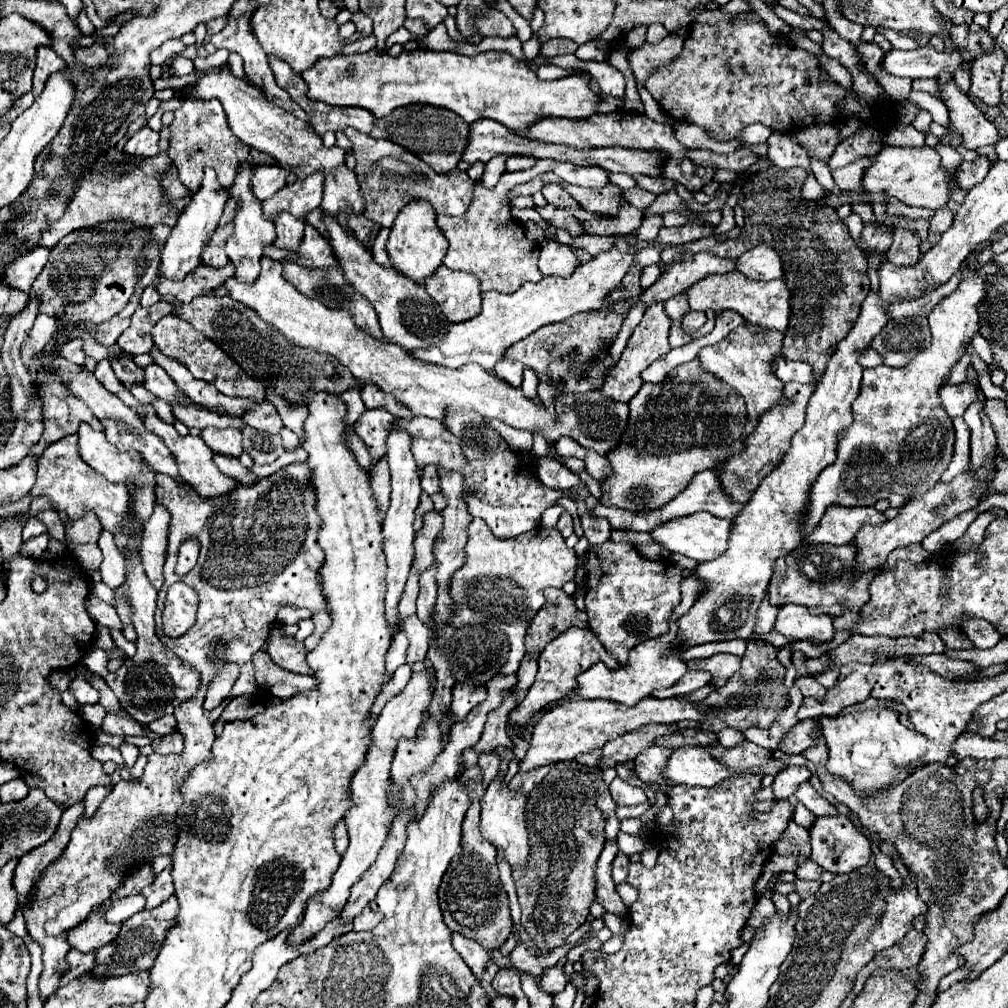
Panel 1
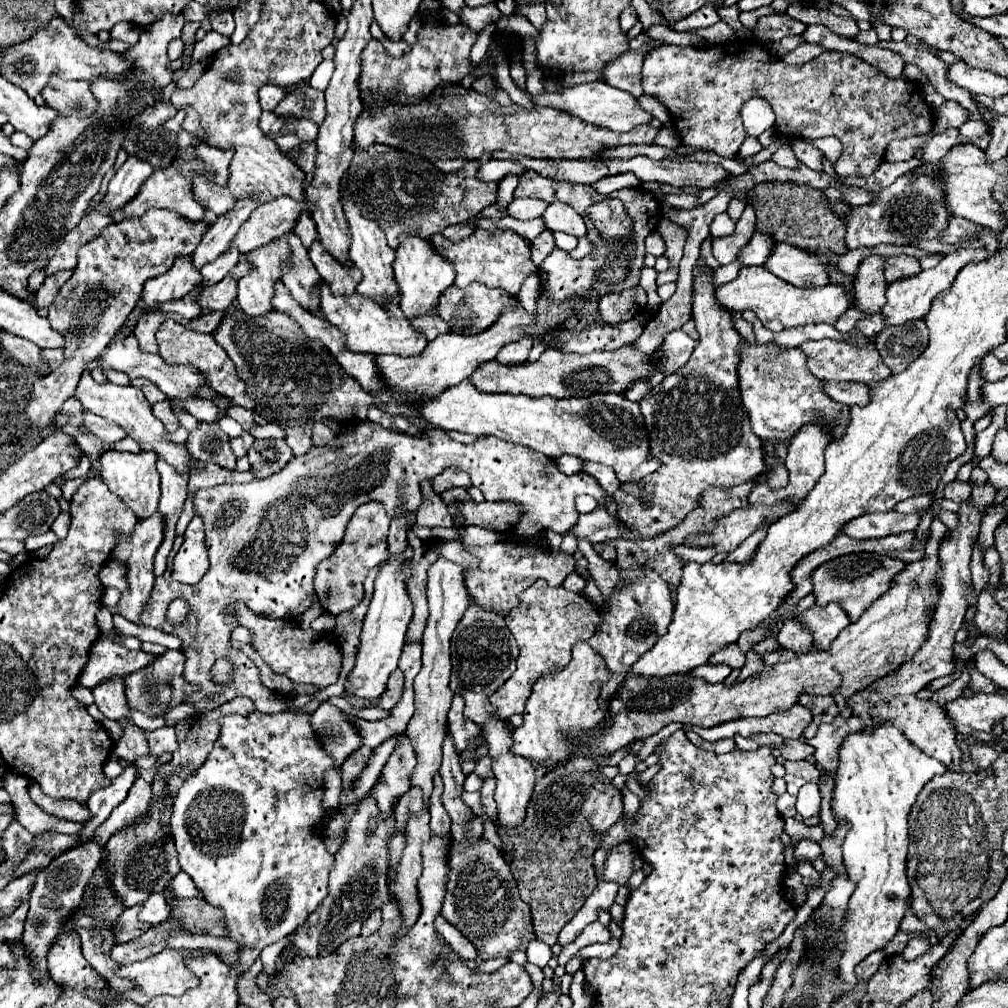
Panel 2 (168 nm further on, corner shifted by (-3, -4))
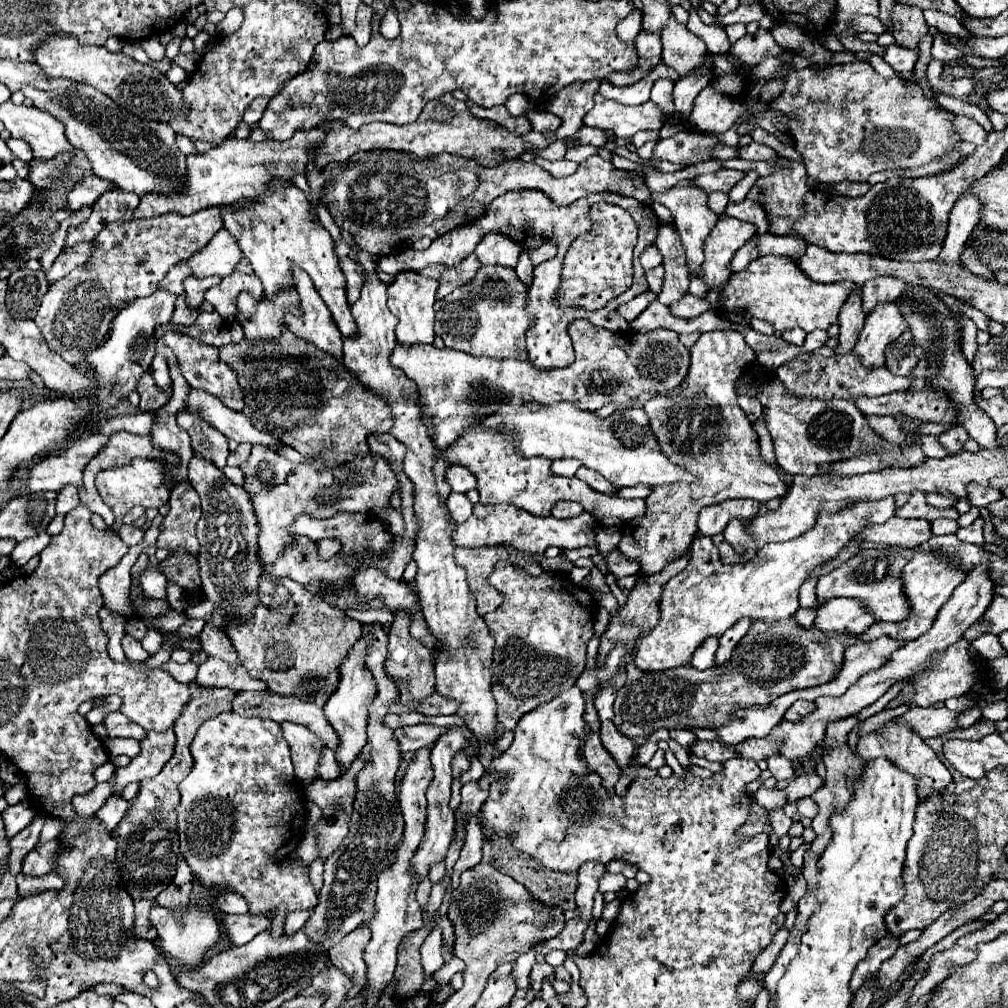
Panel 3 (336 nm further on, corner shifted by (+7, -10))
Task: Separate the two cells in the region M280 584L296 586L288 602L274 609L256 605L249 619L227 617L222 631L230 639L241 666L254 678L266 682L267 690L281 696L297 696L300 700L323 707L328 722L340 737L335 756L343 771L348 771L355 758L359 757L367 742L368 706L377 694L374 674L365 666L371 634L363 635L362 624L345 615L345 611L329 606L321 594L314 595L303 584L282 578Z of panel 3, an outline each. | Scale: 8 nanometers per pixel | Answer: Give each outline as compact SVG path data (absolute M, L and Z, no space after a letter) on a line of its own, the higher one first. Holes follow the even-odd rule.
M284 577L280 584L296 586L288 602L274 609L256 605L249 619L227 617L222 631L230 639L240 665L250 676L266 682L269 692L297 696L323 707L336 691L340 665L361 638L362 624L348 618L345 611L329 606L321 594L311 594L295 580Z
M371 634L361 635L339 667L339 680L336 691L329 696L324 713L328 722L336 730L340 737L339 747L335 750L335 756L343 771L348 771L355 758L359 757L367 742L368 706L377 694L377 683L374 674L365 666L365 655L368 654L369 642L373 640Z

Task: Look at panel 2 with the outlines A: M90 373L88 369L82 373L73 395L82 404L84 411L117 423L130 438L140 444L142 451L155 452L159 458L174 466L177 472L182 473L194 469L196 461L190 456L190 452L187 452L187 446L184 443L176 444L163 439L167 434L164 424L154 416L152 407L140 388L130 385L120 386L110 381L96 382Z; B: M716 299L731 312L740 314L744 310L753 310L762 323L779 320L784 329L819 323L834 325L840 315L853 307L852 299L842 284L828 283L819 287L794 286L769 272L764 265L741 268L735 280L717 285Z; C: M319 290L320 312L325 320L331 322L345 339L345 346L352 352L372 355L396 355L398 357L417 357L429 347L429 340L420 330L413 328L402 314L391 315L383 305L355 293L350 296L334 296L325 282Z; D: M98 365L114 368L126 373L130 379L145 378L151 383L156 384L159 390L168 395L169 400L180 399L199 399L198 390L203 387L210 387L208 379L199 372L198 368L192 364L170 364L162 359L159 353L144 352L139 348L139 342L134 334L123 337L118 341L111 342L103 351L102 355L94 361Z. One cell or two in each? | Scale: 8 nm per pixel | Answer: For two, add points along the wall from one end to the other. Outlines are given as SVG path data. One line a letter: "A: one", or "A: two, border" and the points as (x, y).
A: one
B: one
C: one
D: one

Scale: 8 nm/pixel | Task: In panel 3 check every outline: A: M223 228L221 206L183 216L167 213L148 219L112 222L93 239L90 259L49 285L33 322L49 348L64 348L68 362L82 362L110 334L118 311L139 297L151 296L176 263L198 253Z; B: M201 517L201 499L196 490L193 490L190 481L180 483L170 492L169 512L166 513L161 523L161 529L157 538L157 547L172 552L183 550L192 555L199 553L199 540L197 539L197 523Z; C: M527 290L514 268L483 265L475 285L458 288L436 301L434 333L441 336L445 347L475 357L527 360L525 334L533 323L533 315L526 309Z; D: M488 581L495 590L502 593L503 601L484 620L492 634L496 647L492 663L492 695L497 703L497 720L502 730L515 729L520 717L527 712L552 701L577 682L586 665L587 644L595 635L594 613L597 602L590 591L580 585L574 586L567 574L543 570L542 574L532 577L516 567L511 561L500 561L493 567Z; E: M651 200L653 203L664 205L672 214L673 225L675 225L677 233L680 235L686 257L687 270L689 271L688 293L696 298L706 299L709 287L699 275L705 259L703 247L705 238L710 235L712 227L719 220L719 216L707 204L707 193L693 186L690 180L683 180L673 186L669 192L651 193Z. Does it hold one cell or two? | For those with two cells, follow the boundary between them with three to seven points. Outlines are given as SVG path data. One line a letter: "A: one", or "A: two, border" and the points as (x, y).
A: one
B: one
C: one
D: one
E: one

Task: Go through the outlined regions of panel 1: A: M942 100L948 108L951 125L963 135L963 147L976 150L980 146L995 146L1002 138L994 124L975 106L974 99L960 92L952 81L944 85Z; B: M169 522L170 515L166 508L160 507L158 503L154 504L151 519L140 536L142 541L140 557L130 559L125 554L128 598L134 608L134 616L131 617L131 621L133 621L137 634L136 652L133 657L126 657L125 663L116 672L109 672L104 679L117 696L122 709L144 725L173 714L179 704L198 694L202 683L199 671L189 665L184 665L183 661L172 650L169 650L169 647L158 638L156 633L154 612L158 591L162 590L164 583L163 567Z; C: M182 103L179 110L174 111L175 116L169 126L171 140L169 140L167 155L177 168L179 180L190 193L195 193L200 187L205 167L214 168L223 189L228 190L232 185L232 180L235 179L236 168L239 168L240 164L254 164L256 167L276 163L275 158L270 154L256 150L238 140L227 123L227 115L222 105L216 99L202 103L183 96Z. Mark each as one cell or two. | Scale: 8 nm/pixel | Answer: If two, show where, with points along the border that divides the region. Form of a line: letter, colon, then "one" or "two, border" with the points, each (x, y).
A: one
B: two, border (140, 557), (144, 574), (157, 591)
C: one

